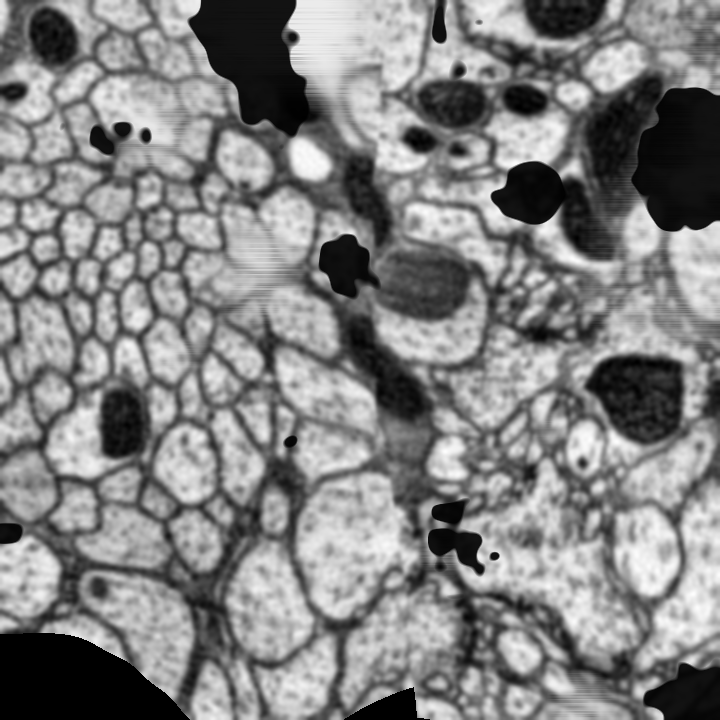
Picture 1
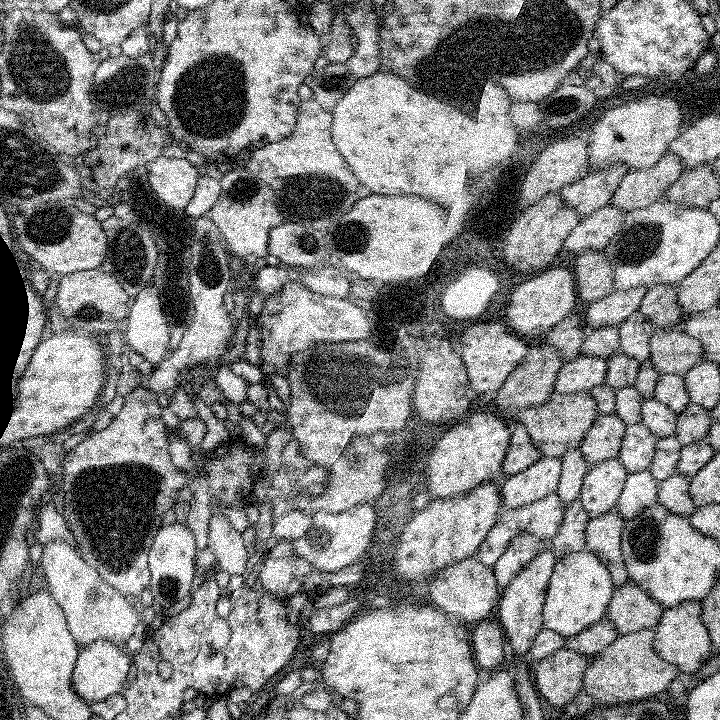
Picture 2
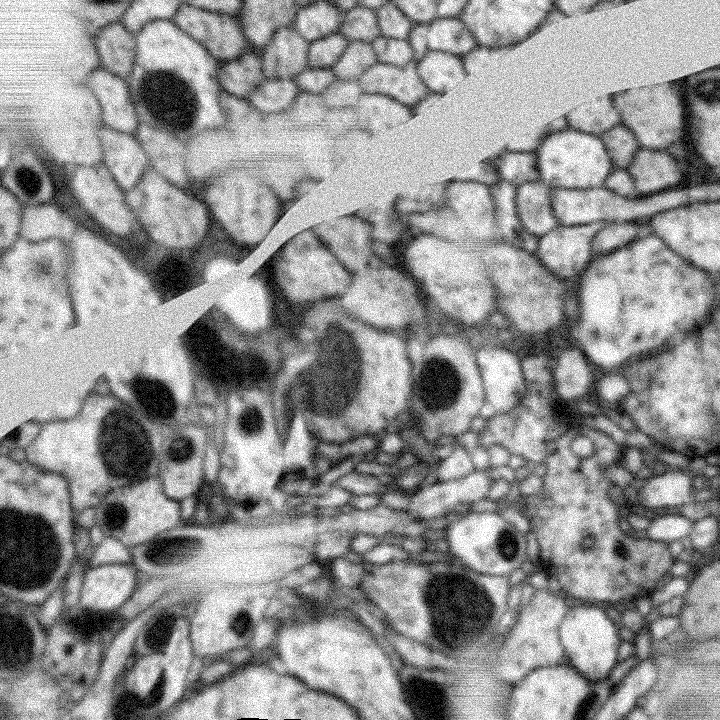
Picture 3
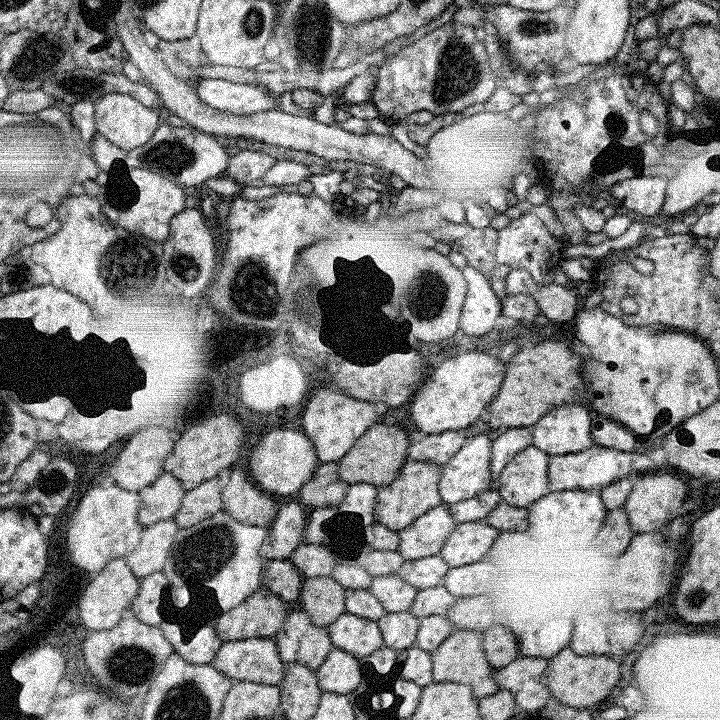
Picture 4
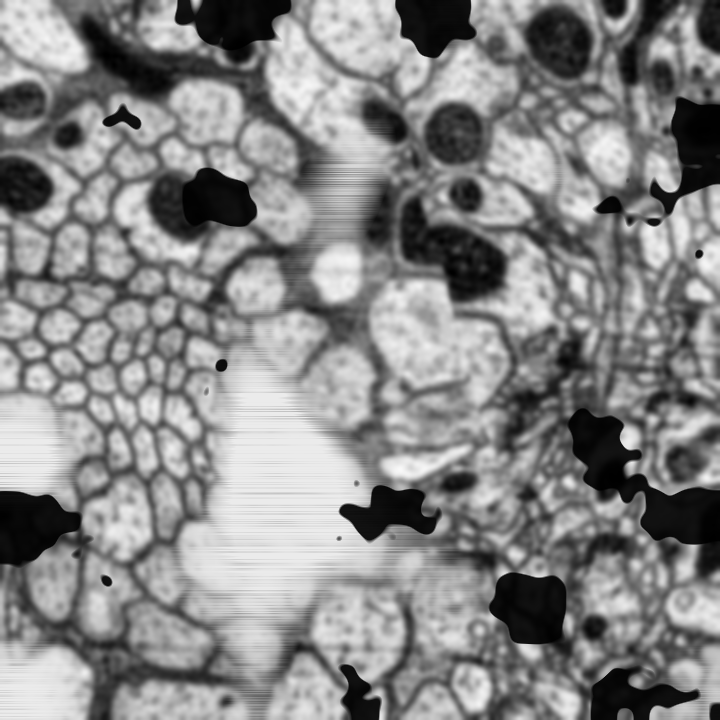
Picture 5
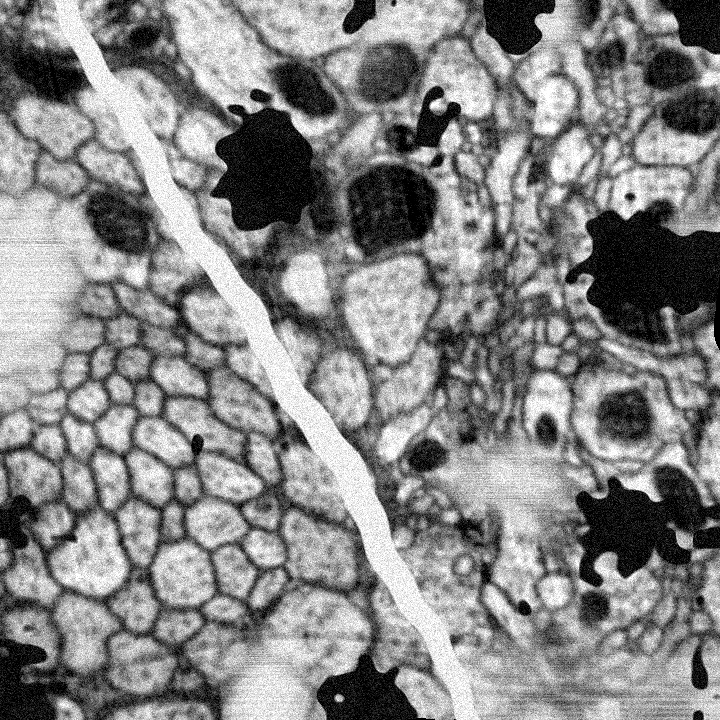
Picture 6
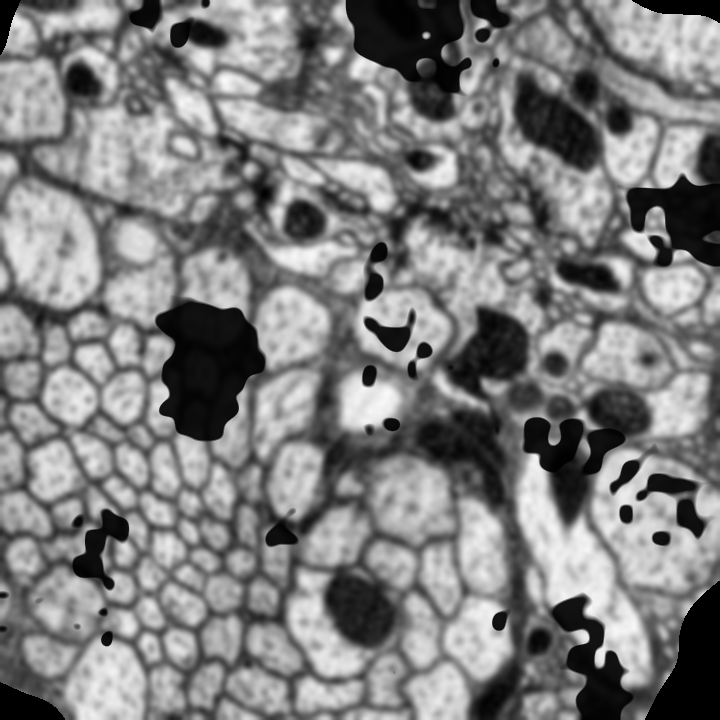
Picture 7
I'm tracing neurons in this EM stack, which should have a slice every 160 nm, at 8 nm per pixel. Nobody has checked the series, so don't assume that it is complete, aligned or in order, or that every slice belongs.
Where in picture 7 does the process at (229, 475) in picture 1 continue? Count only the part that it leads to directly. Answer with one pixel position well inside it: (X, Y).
(91, 359)

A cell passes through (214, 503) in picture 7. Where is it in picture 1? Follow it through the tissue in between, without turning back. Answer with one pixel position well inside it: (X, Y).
(196, 229)

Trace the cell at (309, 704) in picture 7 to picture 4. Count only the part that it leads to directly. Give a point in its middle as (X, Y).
(198, 646)

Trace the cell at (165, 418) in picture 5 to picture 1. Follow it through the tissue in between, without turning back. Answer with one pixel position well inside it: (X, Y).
(169, 295)

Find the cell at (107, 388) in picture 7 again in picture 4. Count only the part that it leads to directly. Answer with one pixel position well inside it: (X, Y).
(526, 481)

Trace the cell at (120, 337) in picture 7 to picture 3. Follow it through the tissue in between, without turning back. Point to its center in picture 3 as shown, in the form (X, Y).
(568, 250)

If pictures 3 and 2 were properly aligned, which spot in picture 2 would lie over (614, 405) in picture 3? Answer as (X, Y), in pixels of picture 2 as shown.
(299, 662)

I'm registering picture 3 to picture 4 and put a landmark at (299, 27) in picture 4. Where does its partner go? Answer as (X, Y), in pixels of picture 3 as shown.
(289, 623)

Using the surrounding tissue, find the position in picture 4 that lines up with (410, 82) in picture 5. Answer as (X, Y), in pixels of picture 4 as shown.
(72, 314)

